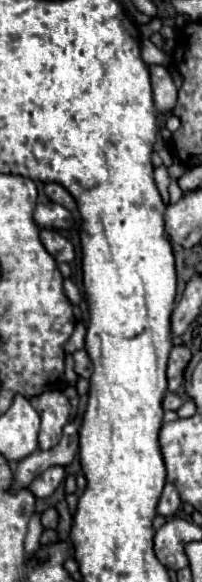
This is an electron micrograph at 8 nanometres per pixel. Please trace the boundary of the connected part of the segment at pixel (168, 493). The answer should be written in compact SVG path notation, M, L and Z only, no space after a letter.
M167 483L165 489L163 489L163 495L159 499L159 505L157 505L157 513L163 515L163 517L171 517L177 511L179 505L181 505L181 499L179 499L179 493L177 493L175 485Z

